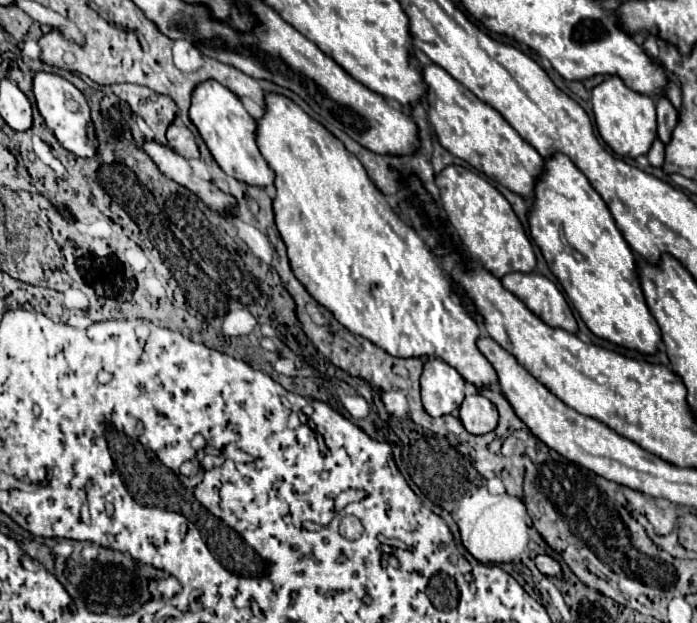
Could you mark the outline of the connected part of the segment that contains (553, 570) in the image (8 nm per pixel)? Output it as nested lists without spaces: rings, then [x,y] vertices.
[[[547,554],[537,556],[537,558],[535,558],[535,564],[537,564],[537,568],[539,568],[545,576],[555,576],[555,578],[563,580],[561,566],[559,566],[559,562],[557,562],[557,560],[553,560],[551,556],[547,556]]]

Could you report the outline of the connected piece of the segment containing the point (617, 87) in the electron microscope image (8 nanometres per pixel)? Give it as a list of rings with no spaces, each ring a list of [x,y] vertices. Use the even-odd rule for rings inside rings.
[[[607,76],[599,86],[593,88],[591,104],[593,104],[599,136],[617,156],[635,160],[637,156],[643,156],[649,152],[649,148],[657,138],[657,114],[655,114],[653,98],[637,94],[635,90],[629,90],[623,84],[623,80],[617,76]]]

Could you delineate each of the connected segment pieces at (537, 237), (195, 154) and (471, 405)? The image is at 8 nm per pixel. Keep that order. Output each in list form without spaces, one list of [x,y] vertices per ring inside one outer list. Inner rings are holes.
[[[555,154],[545,160],[545,172],[535,186],[529,226],[535,244],[541,248],[551,272],[587,328],[621,348],[655,354],[661,342],[661,330],[645,304],[637,260],[603,198],[565,154]],[[561,228],[569,244],[565,248],[561,248]],[[575,250],[581,252],[581,260],[573,256]]]
[[[171,124],[169,130],[167,130],[167,140],[169,140],[169,146],[177,154],[181,154],[183,158],[187,158],[187,160],[199,158],[199,148],[197,148],[195,136],[193,136],[193,132],[187,126]]]
[[[481,394],[475,396],[465,396],[461,408],[459,408],[459,418],[463,426],[471,434],[487,434],[497,428],[497,408]]]

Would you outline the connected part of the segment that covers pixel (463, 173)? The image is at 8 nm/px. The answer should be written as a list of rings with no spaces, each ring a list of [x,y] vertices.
[[[447,166],[441,174],[435,176],[435,184],[439,186],[441,192],[445,218],[461,238],[469,256],[473,256],[497,278],[503,278],[511,270],[515,272],[535,270],[537,258],[531,240],[527,238],[523,224],[519,222],[511,204],[503,198],[503,194],[495,186],[491,186],[483,176],[463,166]]]

